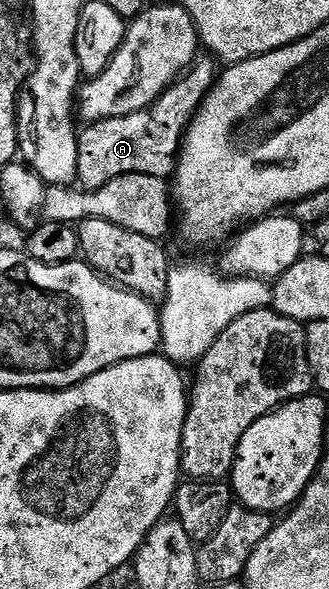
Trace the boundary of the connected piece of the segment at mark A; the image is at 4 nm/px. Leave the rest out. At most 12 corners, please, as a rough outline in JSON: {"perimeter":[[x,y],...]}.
{"perimeter":[[197,61],[147,110],[85,125],[79,185],[171,179],[217,63]]}

